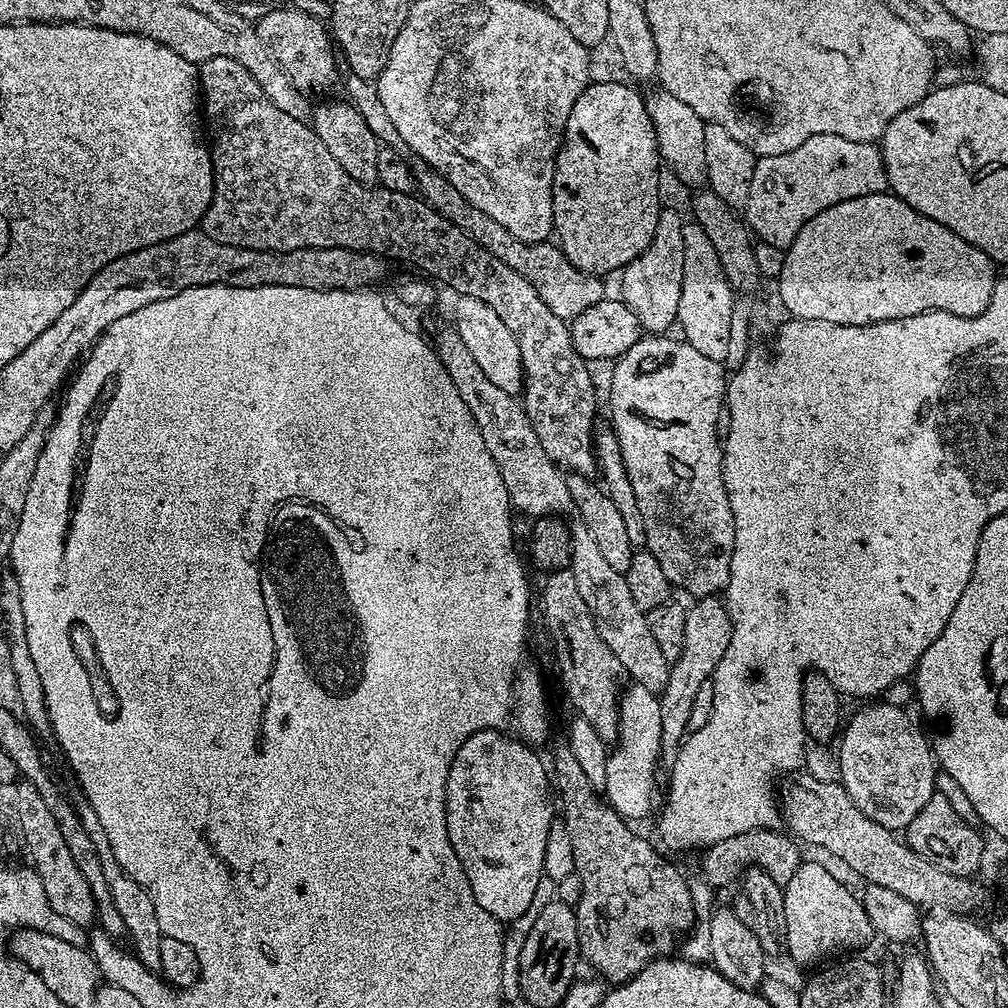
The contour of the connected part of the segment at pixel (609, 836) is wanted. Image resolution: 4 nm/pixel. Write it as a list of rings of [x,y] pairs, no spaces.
[[[563,749],[564,752],[560,752],[553,758],[552,764],[550,760],[550,780],[554,785],[554,796],[558,801],[558,816],[564,819],[564,832],[568,835],[568,848],[572,851],[572,864],[576,867],[576,872],[580,875],[580,901],[575,901],[574,907],[576,909],[576,921],[578,922],[578,942],[580,943],[580,955],[581,961],[586,965],[590,964],[595,970],[595,975],[600,977],[605,985],[615,986],[618,984],[625,984],[628,981],[632,981],[637,976],[637,972],[630,972],[626,974],[624,978],[616,974],[612,974],[614,970],[614,956],[646,956],[649,961],[653,961],[657,958],[663,957],[672,948],[672,939],[675,938],[679,932],[684,932],[692,924],[692,919],[695,918],[696,912],[692,909],[692,892],[688,889],[688,884],[684,881],[684,876],[675,868],[672,864],[667,864],[642,837],[636,832],[631,832],[629,825],[626,823],[623,816],[619,816],[616,811],[609,808],[607,803],[602,799],[601,793],[590,782],[590,778],[586,778],[586,770],[582,770],[582,766],[578,766],[578,758],[574,758],[574,754],[571,749]]]

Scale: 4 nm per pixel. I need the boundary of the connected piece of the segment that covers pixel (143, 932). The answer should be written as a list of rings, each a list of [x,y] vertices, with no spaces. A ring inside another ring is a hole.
[[[76,794],[71,797],[72,804],[76,807],[78,818],[90,834],[90,842],[94,842],[94,850],[98,850],[98,858],[102,861],[102,871],[106,877],[106,882],[110,885],[110,898],[114,898],[114,907],[117,908],[119,916],[122,918],[122,929],[128,932],[128,940],[134,956],[140,960],[150,960],[159,962],[162,947],[162,938],[165,936],[162,926],[158,926],[158,914],[154,914],[154,902],[150,902],[150,894],[134,878],[130,878],[118,866],[118,858],[114,858],[110,840],[106,838],[106,830],[102,830],[102,822],[98,822],[98,814],[94,814],[94,808],[83,794]]]

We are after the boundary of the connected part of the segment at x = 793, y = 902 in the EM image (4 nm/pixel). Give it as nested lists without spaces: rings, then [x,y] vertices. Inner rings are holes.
[[[801,863],[800,869],[790,878],[788,884],[783,885],[785,918],[786,918],[786,942],[788,943],[787,955],[791,961],[816,962],[820,958],[826,958],[826,954],[851,953],[853,950],[864,950],[864,947],[874,937],[874,929],[868,921],[868,915],[863,903],[835,876],[827,872],[820,864]]]

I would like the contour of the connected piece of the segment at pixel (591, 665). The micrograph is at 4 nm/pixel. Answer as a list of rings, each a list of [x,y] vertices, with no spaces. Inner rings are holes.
[[[571,571],[553,572],[540,588],[540,608],[544,611],[544,628],[552,639],[552,652],[556,655],[556,672],[568,700],[579,715],[605,742],[617,739],[620,730],[618,701],[622,695],[620,680],[616,677],[618,665],[614,654],[602,642],[596,629],[596,620],[590,614],[582,594],[578,594]]]

